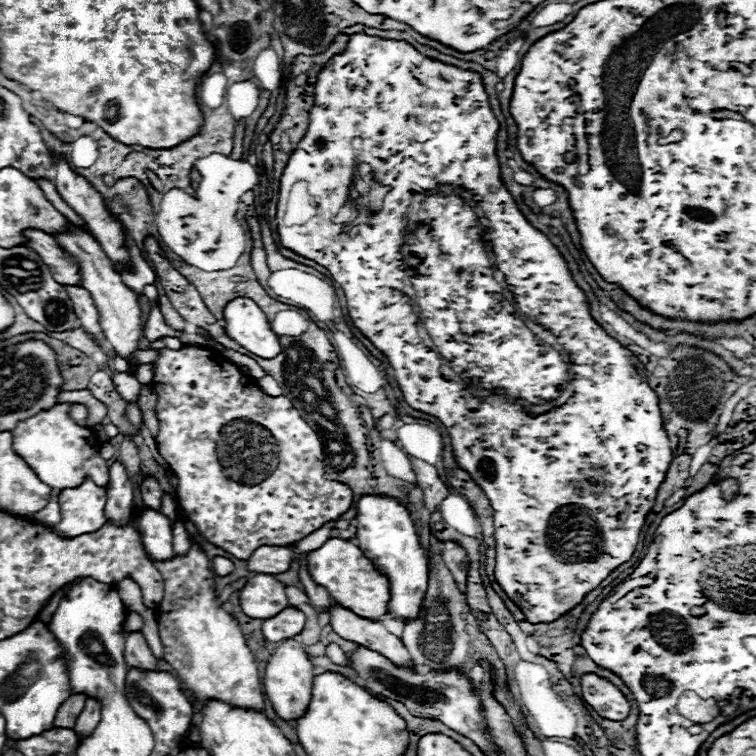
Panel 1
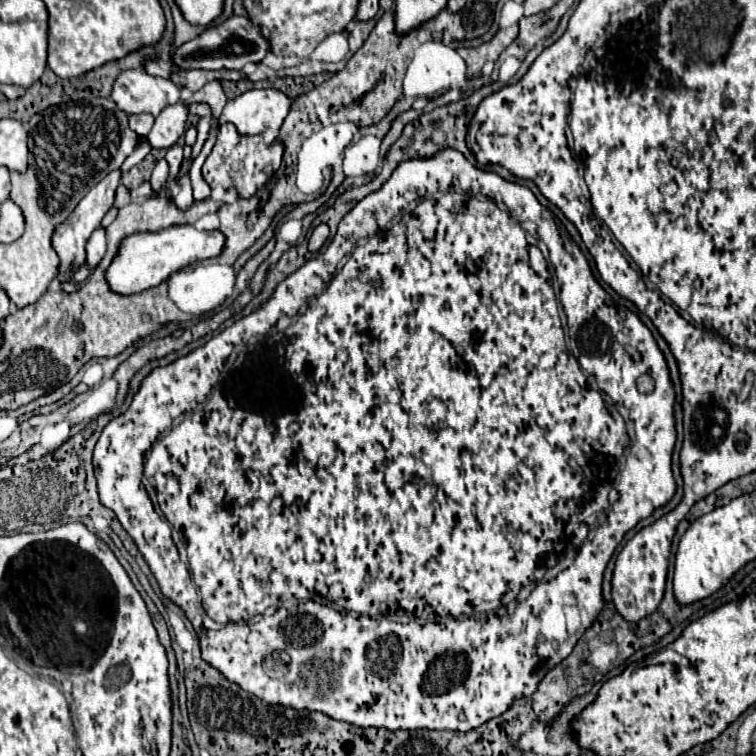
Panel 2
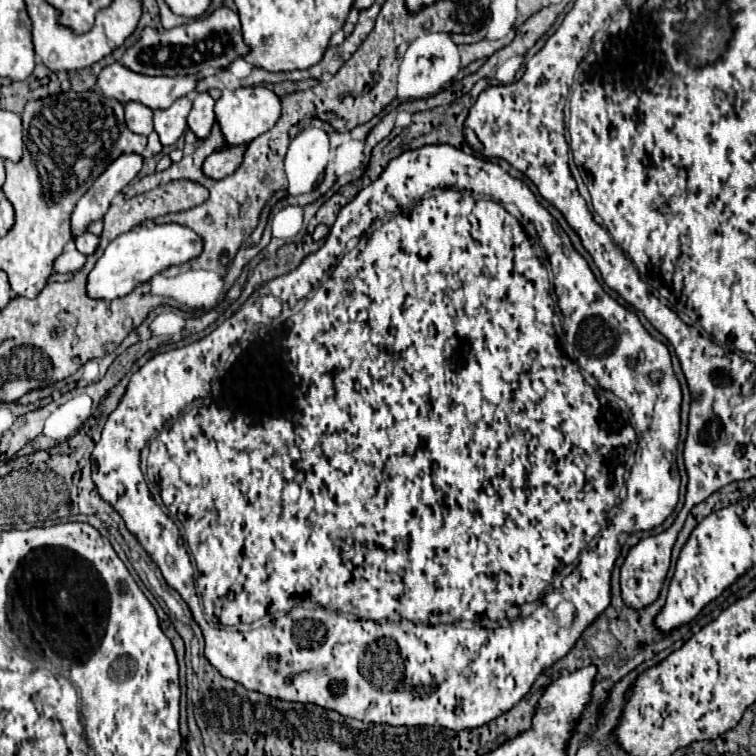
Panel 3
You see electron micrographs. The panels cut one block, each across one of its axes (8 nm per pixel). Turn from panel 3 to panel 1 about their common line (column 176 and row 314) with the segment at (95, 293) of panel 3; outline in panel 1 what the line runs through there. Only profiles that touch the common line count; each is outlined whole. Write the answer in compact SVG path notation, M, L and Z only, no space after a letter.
M236 298L224 308L226 334L242 348L260 358L274 358L280 354L278 336L270 330L266 314L254 300Z

